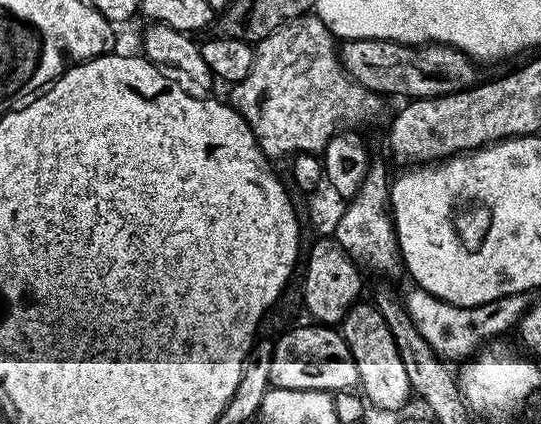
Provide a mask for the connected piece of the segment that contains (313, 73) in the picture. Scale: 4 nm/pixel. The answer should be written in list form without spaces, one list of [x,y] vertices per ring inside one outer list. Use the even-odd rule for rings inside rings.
[[[316,16],[288,22],[257,43],[252,72],[248,72],[244,80],[233,83],[229,90],[229,105],[246,121],[258,149],[271,160],[289,159],[295,154],[318,154],[339,130],[374,126],[382,117],[387,117],[383,95],[364,89],[351,78],[342,67],[340,46],[334,34]]]

